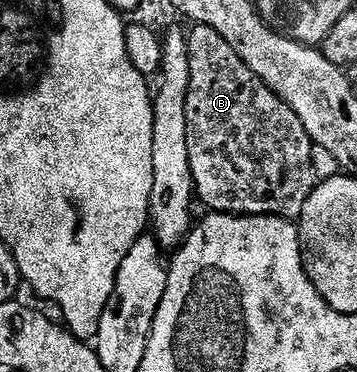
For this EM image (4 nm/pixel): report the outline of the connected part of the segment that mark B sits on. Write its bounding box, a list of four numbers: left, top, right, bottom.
[186,25,316,220]

